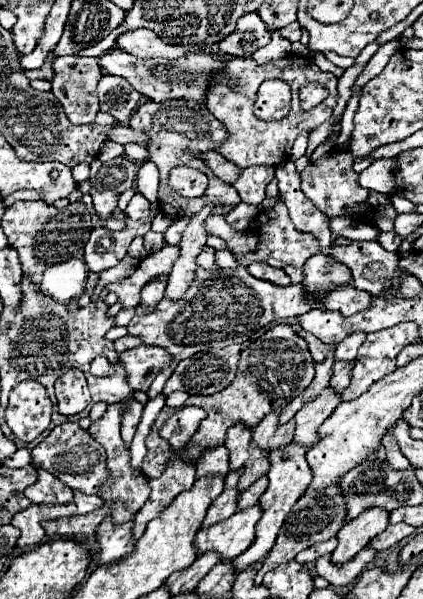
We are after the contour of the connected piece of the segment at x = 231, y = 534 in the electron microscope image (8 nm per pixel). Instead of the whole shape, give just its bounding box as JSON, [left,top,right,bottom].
[195,505,263,559]

